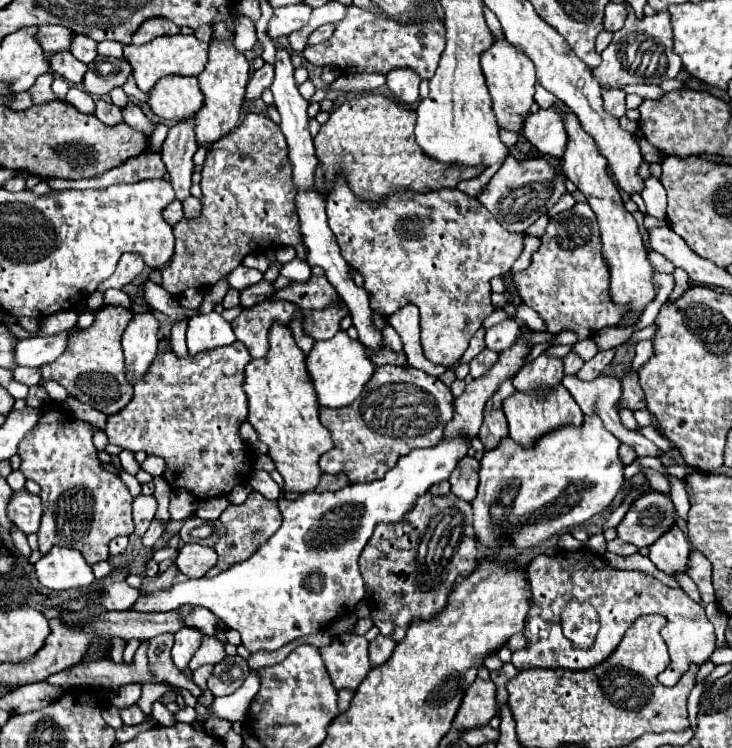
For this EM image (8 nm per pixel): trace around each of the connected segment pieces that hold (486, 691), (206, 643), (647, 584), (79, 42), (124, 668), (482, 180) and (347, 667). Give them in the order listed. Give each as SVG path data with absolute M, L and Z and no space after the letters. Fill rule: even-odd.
M480 667L474 683L466 689L466 695L460 703L460 709L454 717L452 729L462 731L462 727L480 727L498 715L496 707L496 687L490 681L488 669Z
M204 637L200 649L194 653L194 657L190 661L190 669L194 671L194 669L198 669L200 665L206 665L206 663L216 665L222 659L222 655L226 655L224 645L214 637Z
M578 549L578 551L558 551L558 555L536 555L528 567L526 577L533 591L532 605L526 617L524 637L528 645L522 651L512 653L512 663L518 671L542 667L542 669L570 669L584 671L602 663L622 641L626 629L638 615L658 613L668 620L661 631L662 638L670 649L670 665L660 673L660 683L672 687L678 683L682 673L690 663L702 665L714 651L714 627L706 619L704 609L688 597L684 589L672 589L660 583L656 577L642 571L618 571L612 569L600 555ZM570 599L580 599L592 603L600 617L600 631L596 643L588 649L576 649L560 631L560 613ZM542 625L552 627L552 635L542 637Z
M74 33L72 43L70 43L70 53L80 59L82 63L90 63L96 57L96 41L86 37L86 35L78 35Z
M141 641L132 663L124 663L124 661L114 663L112 659L100 659L94 663L78 663L70 671L50 675L46 681L52 685L60 685L64 689L70 689L70 687L112 689L112 687L122 687L122 685L140 683L140 681L164 683L164 681L158 681L156 675L150 671L146 651L148 651L148 641Z
M492 167L490 171L484 171L484 173L482 173L482 175L478 175L476 179L462 181L462 183L458 185L458 189L460 189L462 193L466 193L466 195L470 195L470 197L474 197L474 195L476 195L476 191L478 191L478 189L482 189L482 187L490 181L490 177L492 177L496 171L498 171L498 167Z
M342 633L320 649L336 689L356 689L372 669L366 637Z

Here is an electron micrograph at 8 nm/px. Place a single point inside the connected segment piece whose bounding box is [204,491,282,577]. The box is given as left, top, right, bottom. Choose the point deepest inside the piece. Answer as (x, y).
(249, 525)

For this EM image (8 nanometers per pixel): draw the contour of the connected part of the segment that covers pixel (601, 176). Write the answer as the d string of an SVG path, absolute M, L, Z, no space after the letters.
M536 83L534 101L542 109L548 109L548 107L556 105L558 111L562 111L562 115L564 115L566 133L568 133L568 147L566 147L566 153L562 157L562 171L584 193L588 205L592 207L592 211L594 211L594 215L598 219L600 239L602 239L602 257L604 257L604 261L608 265L608 271L610 271L610 297L612 297L612 303L614 305L628 305L630 313L640 315L644 311L644 307L656 295L654 285L652 285L654 269L646 259L646 247L642 243L642 235L640 235L640 231L636 227L636 221L624 209L622 197L620 197L612 177L608 175L606 159L600 155L594 139L580 127L576 115L562 101L558 101L550 91L546 91L540 83Z

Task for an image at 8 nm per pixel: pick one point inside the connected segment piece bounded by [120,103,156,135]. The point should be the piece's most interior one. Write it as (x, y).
(132, 115)

